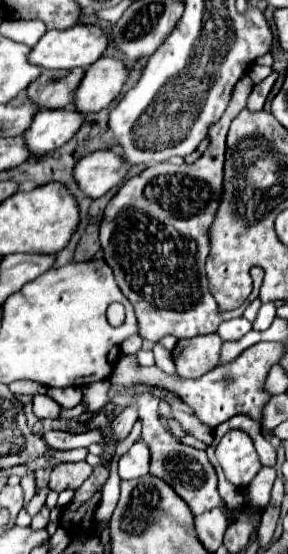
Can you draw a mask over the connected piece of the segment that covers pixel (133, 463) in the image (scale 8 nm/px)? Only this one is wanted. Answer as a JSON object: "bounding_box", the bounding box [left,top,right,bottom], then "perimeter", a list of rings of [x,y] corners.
{"bounding_box":[118,442,150,480],"perimeter":[[[134,442],[134,446],[120,458],[118,474],[122,480],[134,480],[150,470],[150,450],[144,442]]]}

